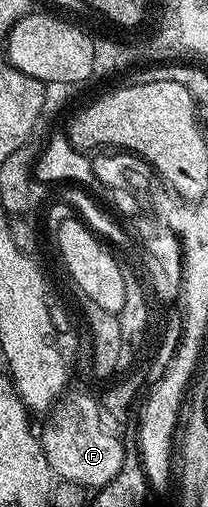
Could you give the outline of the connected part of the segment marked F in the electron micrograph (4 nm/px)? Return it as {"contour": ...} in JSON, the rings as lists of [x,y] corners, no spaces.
{"contour":[[[66,392],[48,414],[49,422],[46,423],[45,430],[40,430],[39,433],[41,446],[47,455],[47,463],[60,480],[79,483],[86,491],[96,491],[111,483],[115,475],[119,475],[119,467],[123,467],[125,458],[125,441],[114,430],[103,427],[96,396],[88,397],[85,393],[73,392]]]}

